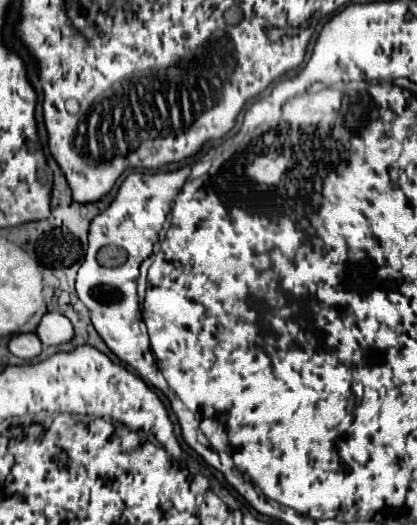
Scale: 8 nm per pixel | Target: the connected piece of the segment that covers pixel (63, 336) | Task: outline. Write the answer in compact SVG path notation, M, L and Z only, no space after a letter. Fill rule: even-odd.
M47 312L43 314L35 334L39 336L39 340L47 346L57 346L63 342L69 342L73 338L73 326L71 322L59 314L59 312Z

